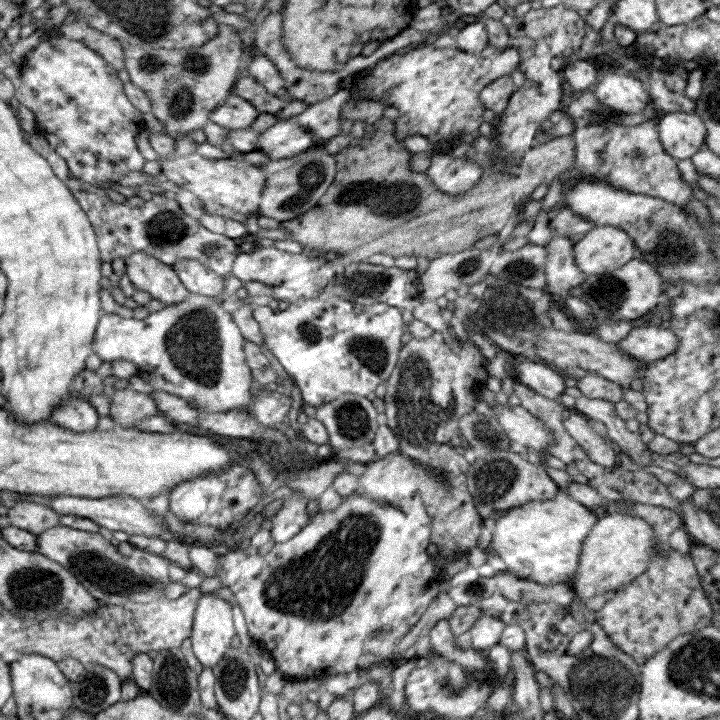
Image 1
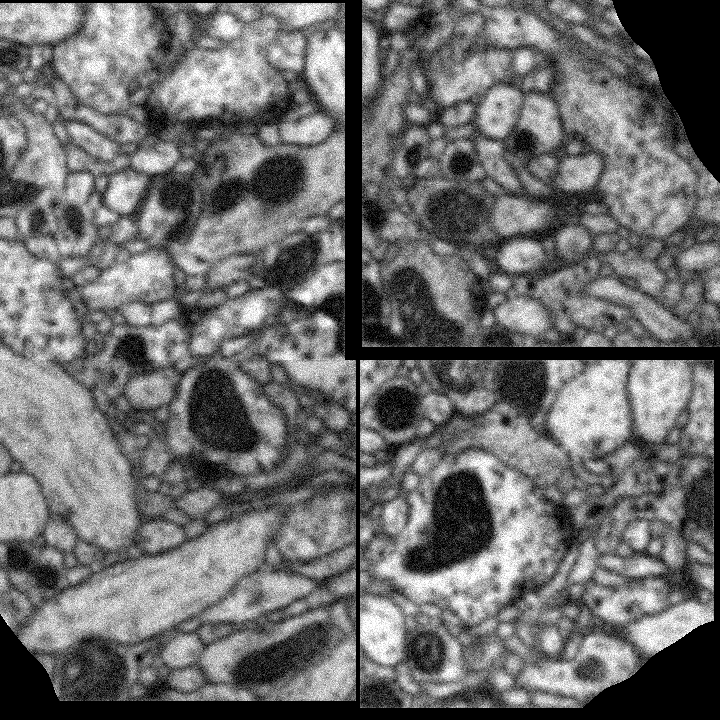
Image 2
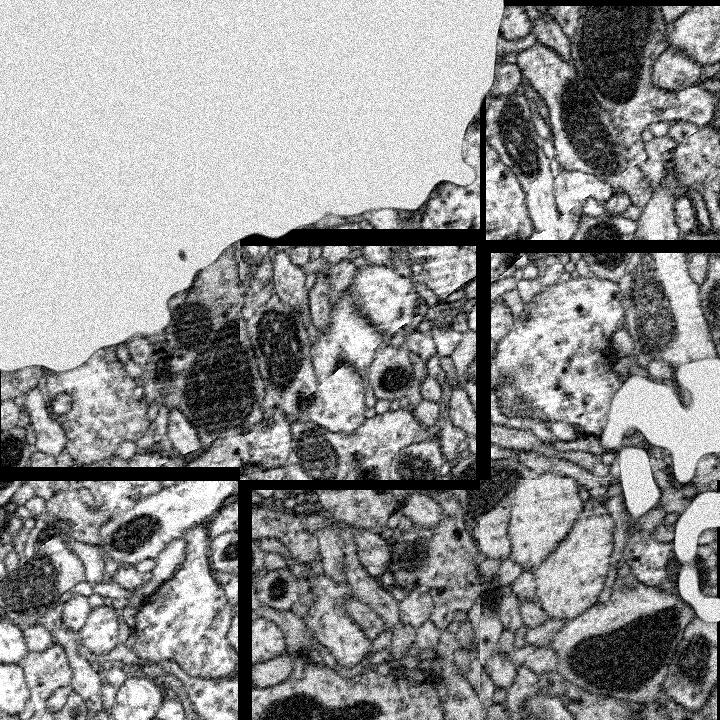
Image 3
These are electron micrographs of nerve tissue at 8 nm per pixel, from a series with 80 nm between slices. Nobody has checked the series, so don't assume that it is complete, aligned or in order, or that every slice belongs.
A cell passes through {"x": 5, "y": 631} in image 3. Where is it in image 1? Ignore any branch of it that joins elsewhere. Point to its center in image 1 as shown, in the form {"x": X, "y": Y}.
{"x": 636, "y": 9}

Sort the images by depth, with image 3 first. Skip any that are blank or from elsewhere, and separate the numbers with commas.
3, 2, 1

